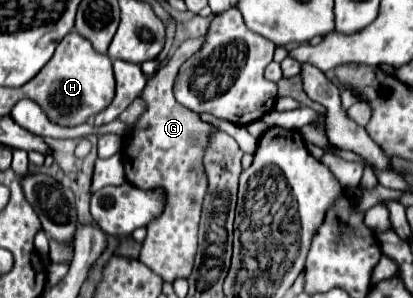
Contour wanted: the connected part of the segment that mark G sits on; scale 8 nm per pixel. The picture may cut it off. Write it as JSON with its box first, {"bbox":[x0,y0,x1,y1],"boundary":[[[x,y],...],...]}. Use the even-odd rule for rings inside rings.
{"bbox":[122,36,216,282],"boundary":[[[198,36],[198,38],[190,38],[186,42],[182,42],[182,46],[174,52],[174,56],[170,58],[168,66],[160,68],[146,84],[144,92],[142,92],[142,100],[148,104],[148,110],[142,114],[142,118],[136,124],[136,130],[126,136],[124,140],[124,152],[122,158],[124,162],[124,170],[126,170],[126,180],[142,190],[164,190],[166,194],[166,206],[162,210],[162,214],[158,216],[158,220],[152,220],[148,224],[148,234],[142,242],[140,248],[140,262],[146,264],[150,270],[154,270],[162,280],[166,282],[174,282],[178,278],[188,278],[194,266],[194,256],[196,256],[196,234],[198,234],[198,222],[200,222],[200,208],[202,208],[202,200],[208,188],[206,182],[206,174],[204,174],[204,166],[202,166],[202,156],[204,156],[204,148],[208,146],[208,136],[216,132],[216,128],[212,128],[210,124],[202,122],[200,116],[184,106],[180,106],[172,94],[172,86],[174,86],[174,78],[180,70],[180,66],[196,52],[200,50],[200,46],[204,44],[206,36]]]}

